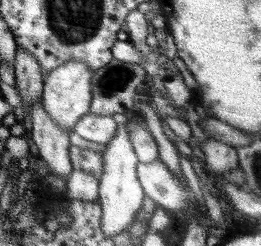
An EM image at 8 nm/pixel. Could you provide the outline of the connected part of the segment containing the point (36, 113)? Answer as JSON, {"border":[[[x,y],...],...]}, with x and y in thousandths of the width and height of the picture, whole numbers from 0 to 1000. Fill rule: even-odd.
{"border":[[[153,407],[119,431],[111,528],[123,545],[119,577],[149,610],[142,642],[180,663],[195,695],[188,707],[253,728],[280,691],[264,626],[272,537],[172,455]]]}

